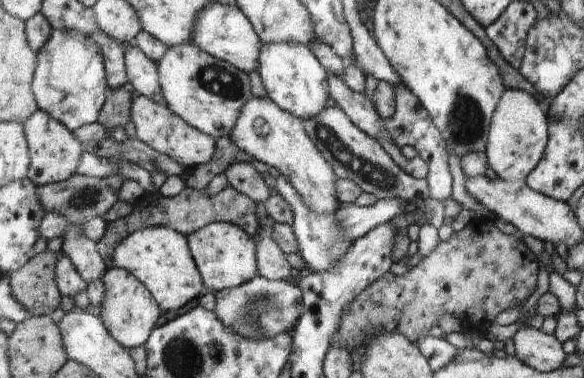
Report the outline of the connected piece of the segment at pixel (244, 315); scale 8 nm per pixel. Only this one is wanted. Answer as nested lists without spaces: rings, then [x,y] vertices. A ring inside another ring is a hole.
[[[259,273],[236,288],[224,289],[215,294],[216,316],[238,336],[248,340],[271,339],[280,334],[291,333],[305,313],[303,290],[299,284],[293,285],[286,280],[270,280]]]

